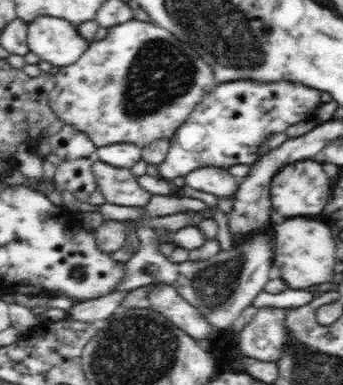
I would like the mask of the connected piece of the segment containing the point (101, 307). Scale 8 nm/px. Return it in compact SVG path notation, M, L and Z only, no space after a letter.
M113 291L96 299L78 301L71 305L66 312L68 317L75 321L102 324L105 319L109 319L112 314L115 314L127 293L127 291Z

